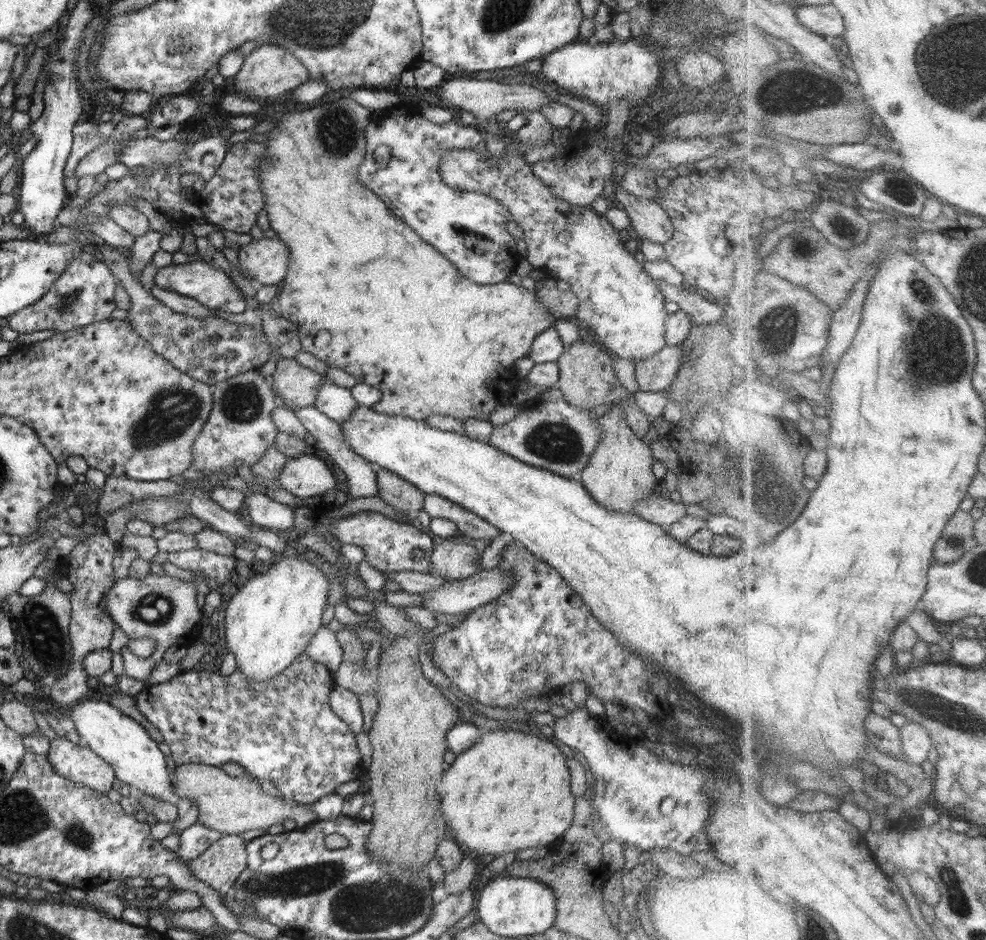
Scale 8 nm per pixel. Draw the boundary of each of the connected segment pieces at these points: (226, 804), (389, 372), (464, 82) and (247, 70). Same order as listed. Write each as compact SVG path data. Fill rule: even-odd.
M192 763L176 765L173 774L172 784L176 798L191 798L198 807L197 822L224 835L239 835L256 829L264 829L266 834L270 826L283 824L288 818L297 823L297 828L318 820L309 804L266 794L259 781L251 774L250 780L242 779L241 776L229 776L221 767Z
M343 97L328 104L321 104L316 108L305 110L285 111L274 128L269 131L268 139L264 140L263 159L259 162L259 179L264 194L265 214L272 230L277 234L289 250L287 272L281 293L278 293L275 307L286 320L295 322L298 327L301 348L313 354L318 360L330 367L338 367L354 376L358 383L372 385L382 392L381 400L373 407L376 413L388 416L404 416L416 421L426 421L430 416L452 416L456 420L465 422L470 418L490 421L491 412L496 407L514 405L516 388L520 378L514 367L518 358L528 357L532 341L541 333L552 327L557 320L548 309L536 298L535 290L517 286L508 281L496 284L476 284L468 280L431 244L424 242L416 232L403 220L400 220L367 186L358 180L358 171L366 153L366 139L364 128L374 118L374 112L364 107L362 103L350 97ZM318 330L330 332L332 338L324 348L317 348L313 341Z
M454 76L447 79L436 90L436 96L447 106L452 106L456 113L466 110L472 112L480 119L489 119L502 110L531 110L537 111L544 105L549 105L553 101L542 90L528 84L507 85L488 78L476 78L476 76Z
M261 44L246 56L241 69L235 74L233 85L234 91L259 103L259 98L274 99L288 90L292 91L302 86L309 79L308 69L296 59L296 56L292 56L292 52L287 52L276 44Z

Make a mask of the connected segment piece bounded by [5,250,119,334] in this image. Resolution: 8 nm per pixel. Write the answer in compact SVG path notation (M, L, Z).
M92 250L83 251L68 263L66 270L52 288L34 304L8 316L6 324L16 332L30 334L38 330L57 330L58 333L83 327L93 322L110 319L114 304L114 288L119 280L110 272L108 265L96 259Z

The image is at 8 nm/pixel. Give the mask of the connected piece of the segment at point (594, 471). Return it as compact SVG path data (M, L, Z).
M617 404L600 418L602 436L600 444L592 451L590 462L582 470L582 484L588 489L591 498L611 511L635 514L634 504L646 495L653 493L658 478L653 474L655 462L652 451L642 439L636 437L626 422L626 414Z

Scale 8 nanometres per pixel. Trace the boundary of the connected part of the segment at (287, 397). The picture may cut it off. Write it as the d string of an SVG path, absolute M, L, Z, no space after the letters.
M295 358L292 359L278 359L276 363L276 370L272 374L274 384L271 389L278 406L296 412L296 408L306 408L313 406L318 399L318 390L320 386L325 384L326 377L315 370L306 368L304 365L298 364Z

